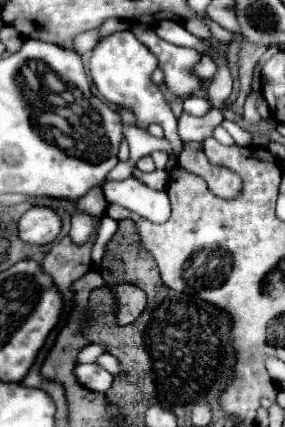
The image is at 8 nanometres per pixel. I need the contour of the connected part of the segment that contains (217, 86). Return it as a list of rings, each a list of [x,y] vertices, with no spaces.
[[[213,44],[213,48],[215,48],[215,52],[219,54],[219,58],[215,60],[217,66],[219,66],[219,70],[217,70],[217,74],[213,76],[213,80],[211,80],[211,84],[209,84],[207,100],[209,100],[211,108],[219,108],[219,110],[223,110],[225,100],[227,100],[229,94],[231,94],[231,84],[233,84],[233,82],[231,82],[231,74],[229,74],[229,70],[227,70],[225,54],[217,48],[217,44]]]

